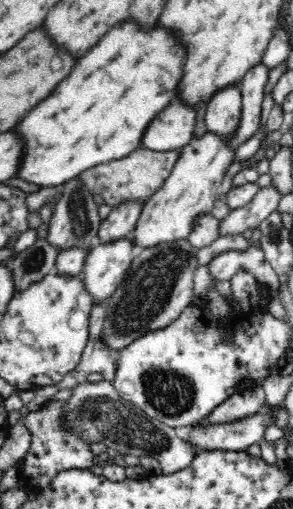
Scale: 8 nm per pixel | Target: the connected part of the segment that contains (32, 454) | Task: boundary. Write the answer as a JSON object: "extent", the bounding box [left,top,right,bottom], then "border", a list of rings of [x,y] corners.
{"extent":[20,400,97,491],"border":[[[50,400],[38,411],[29,412],[20,423],[26,426],[31,435],[31,444],[24,454],[21,465],[22,485],[30,484],[37,491],[44,490],[49,483],[64,469],[82,468],[89,469],[97,462],[96,456],[90,449],[90,443],[78,439],[63,425],[63,401]]]}

